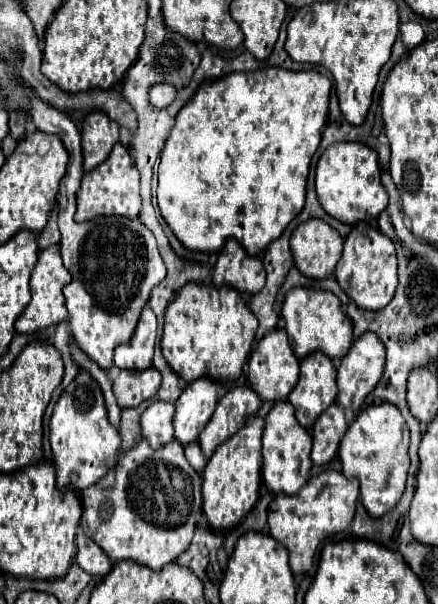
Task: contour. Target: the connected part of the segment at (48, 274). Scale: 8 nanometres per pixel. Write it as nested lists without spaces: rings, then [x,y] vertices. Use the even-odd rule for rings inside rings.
[[[50,245],[48,249],[40,251],[38,263],[36,263],[36,267],[32,271],[32,277],[30,277],[32,301],[24,309],[24,313],[16,319],[16,333],[30,333],[30,331],[36,331],[36,329],[42,329],[42,327],[50,327],[50,325],[56,325],[56,323],[64,321],[68,317],[68,311],[66,311],[62,287],[68,285],[70,281],[72,281],[72,277],[70,277],[70,273],[66,271],[66,267],[62,263],[60,247],[58,245]]]

